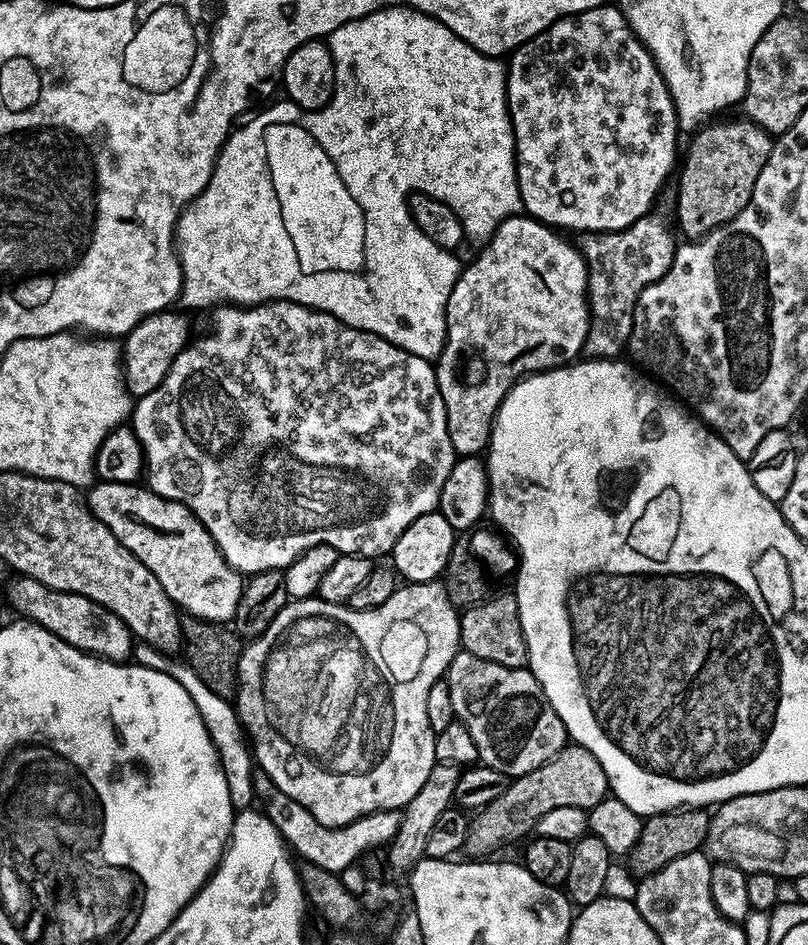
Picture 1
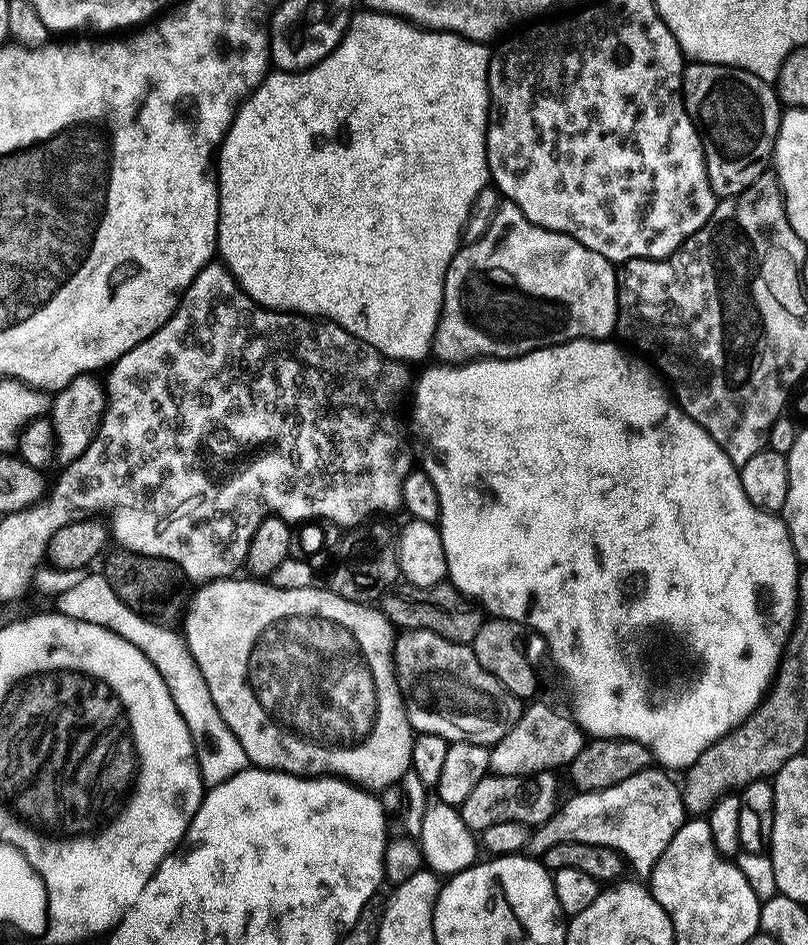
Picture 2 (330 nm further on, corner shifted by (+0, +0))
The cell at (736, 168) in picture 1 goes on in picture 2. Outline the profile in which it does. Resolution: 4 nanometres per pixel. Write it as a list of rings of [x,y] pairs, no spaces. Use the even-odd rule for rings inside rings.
[[[692,62],[684,69],[684,108],[688,112],[688,116],[696,123],[700,134],[700,143],[704,145],[704,165],[706,166],[706,174],[708,181],[712,187],[712,191],[720,198],[735,198],[739,196],[742,190],[746,190],[758,179],[769,171],[770,161],[773,159],[775,150],[776,135],[779,132],[779,124],[782,115],[782,105],[779,96],[776,94],[775,87],[769,81],[758,78],[754,74],[750,74],[741,68],[732,68],[728,64],[701,64]]]

